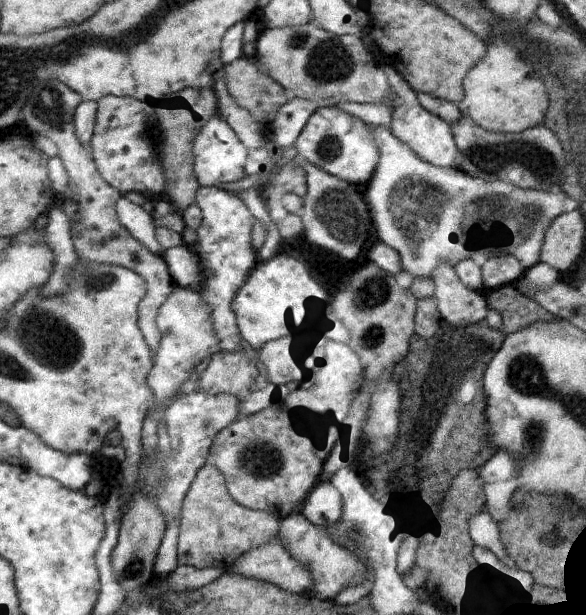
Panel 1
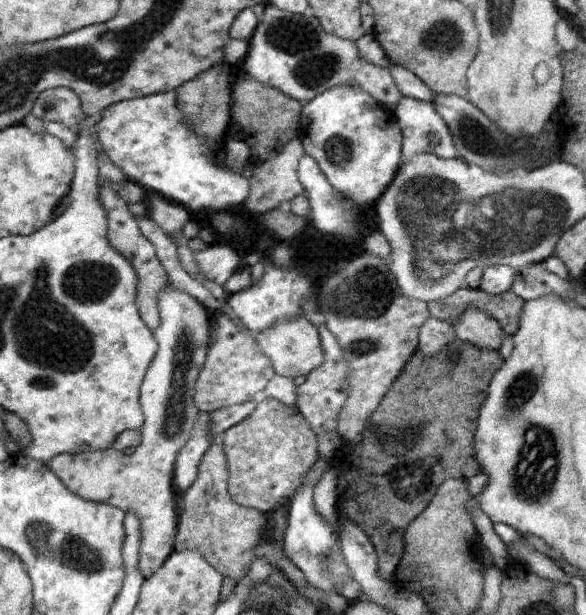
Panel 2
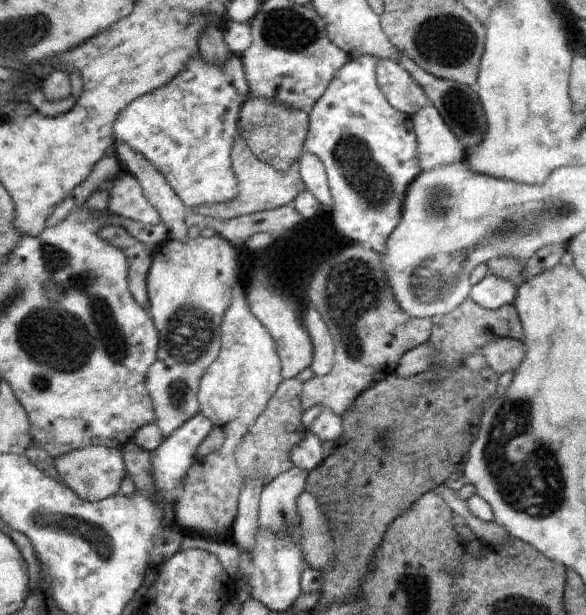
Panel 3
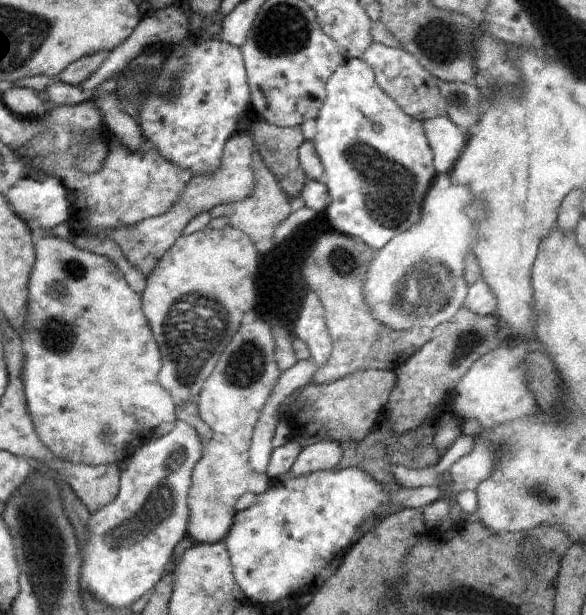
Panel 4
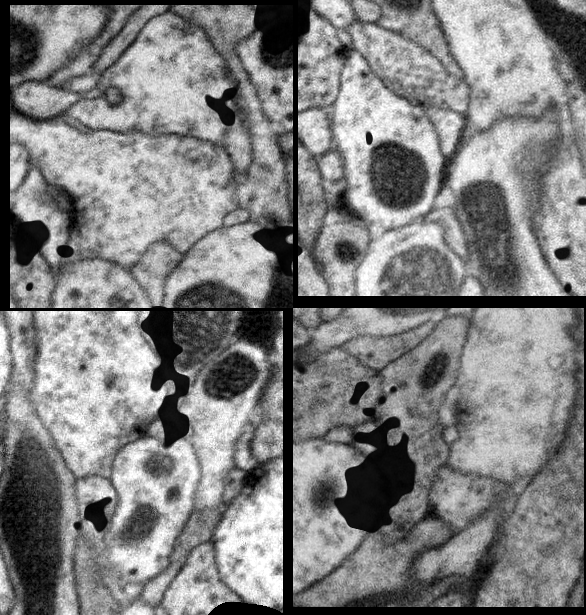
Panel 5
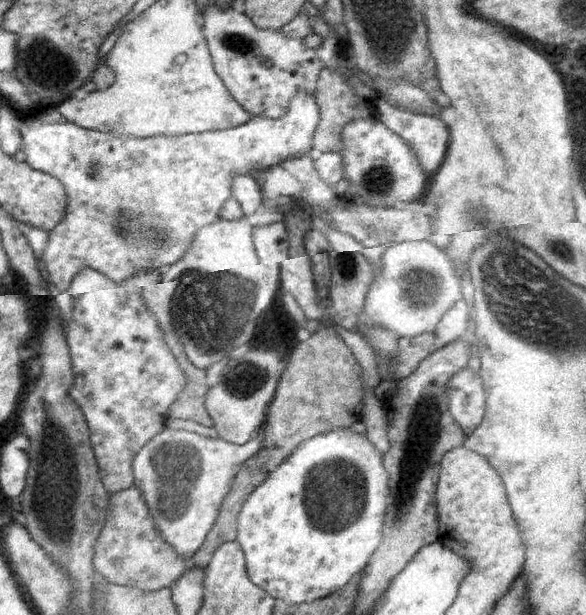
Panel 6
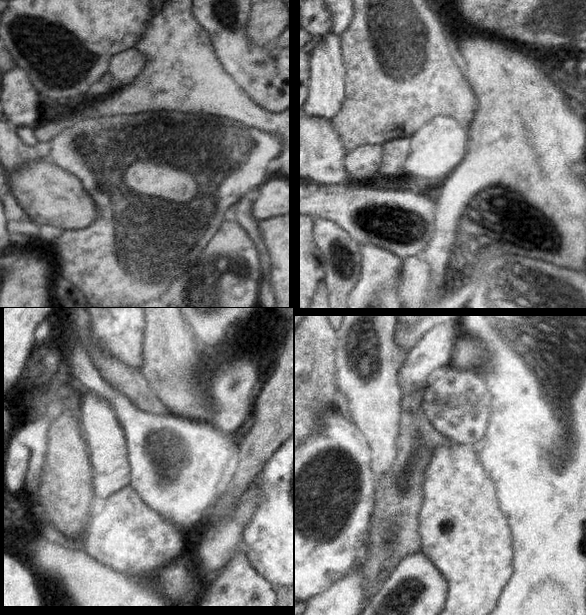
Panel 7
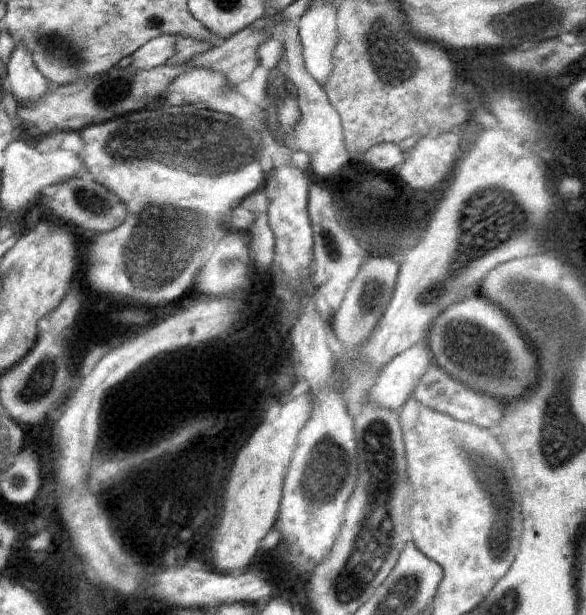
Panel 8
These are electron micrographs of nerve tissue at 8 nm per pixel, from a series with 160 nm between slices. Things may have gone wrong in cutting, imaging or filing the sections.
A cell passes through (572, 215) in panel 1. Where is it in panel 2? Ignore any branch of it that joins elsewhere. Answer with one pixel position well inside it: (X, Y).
(575, 249)

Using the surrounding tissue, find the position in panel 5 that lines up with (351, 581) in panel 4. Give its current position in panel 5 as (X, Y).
(348, 573)

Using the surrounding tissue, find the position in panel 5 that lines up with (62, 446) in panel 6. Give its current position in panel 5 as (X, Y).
(41, 450)

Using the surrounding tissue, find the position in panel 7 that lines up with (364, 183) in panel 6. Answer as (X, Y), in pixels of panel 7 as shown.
(380, 182)

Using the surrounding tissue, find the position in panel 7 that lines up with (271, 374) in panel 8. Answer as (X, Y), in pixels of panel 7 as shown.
(274, 365)

